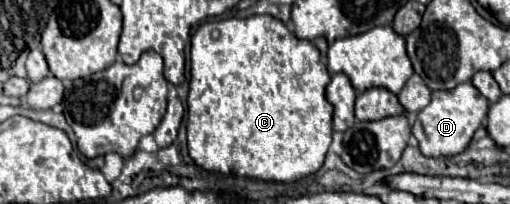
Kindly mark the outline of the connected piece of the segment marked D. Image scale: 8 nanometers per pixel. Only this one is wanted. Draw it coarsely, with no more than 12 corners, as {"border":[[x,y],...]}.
{"border":[[472,83],[434,91],[418,113],[422,155],[470,145],[488,101]]}

